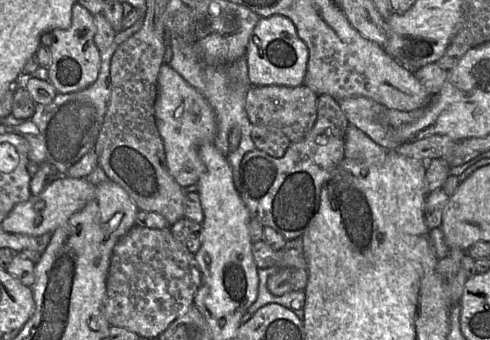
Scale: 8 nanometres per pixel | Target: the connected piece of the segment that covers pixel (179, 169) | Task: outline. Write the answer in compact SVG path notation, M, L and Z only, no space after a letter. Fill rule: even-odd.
M168 64L161 66L158 75L155 120L163 140L169 173L183 188L196 185L206 169L198 149L204 143L214 143L217 133L215 114L205 97Z

